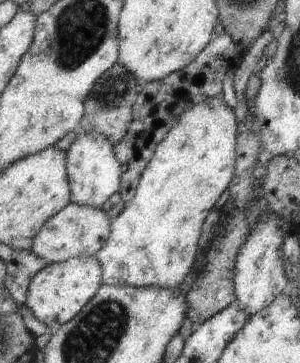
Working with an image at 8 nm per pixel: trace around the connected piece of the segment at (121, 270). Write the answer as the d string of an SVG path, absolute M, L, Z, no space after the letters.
M209 98L180 115L143 172L137 195L126 202L124 210L112 220L111 235L105 247L96 255L104 271L103 284L173 289L181 287L185 277L196 265L199 237L205 219L234 180L240 125L233 110L219 98Z

